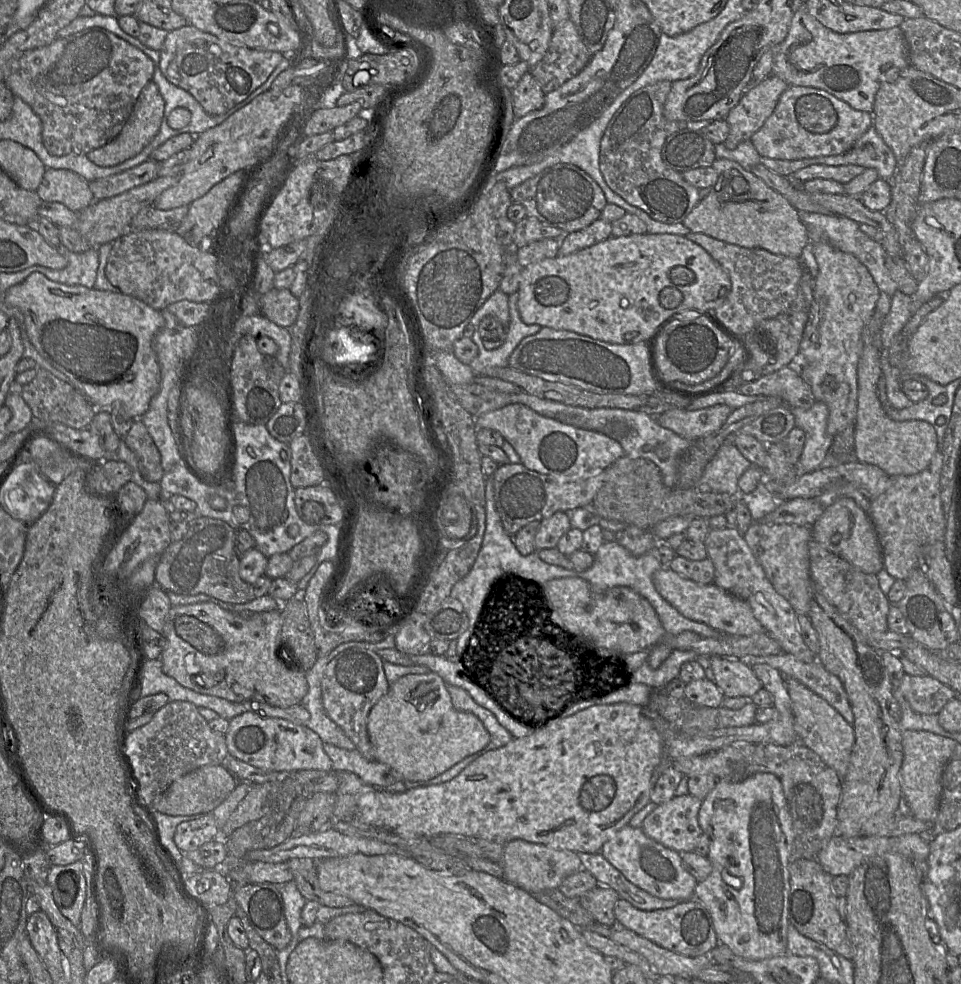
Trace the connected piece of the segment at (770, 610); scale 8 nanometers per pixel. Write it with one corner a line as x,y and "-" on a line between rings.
729,526
722,529
710,529
704,545
715,567
713,583
745,600
764,630
780,644
784,653
792,654
806,663
816,660
817,656
807,647
798,629
797,614
793,607
775,590
739,530

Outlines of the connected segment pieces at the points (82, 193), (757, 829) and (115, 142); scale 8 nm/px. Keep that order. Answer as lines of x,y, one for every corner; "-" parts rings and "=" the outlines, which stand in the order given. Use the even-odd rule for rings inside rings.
47,168
36,193
44,202
59,202
77,213
95,201
90,183
67,169
=
755,773
740,782
718,780
713,790
702,800
698,820
703,834
709,839
709,853
707,857
712,864
712,871
705,880
698,882
692,899
696,899
702,903
710,912
719,944
726,945
736,955
749,960
764,960
787,954
787,930
790,925
789,864
793,860
794,855
794,830
791,814
780,780
772,773
=
151,80
141,90
132,112
120,133
105,145
86,155
93,163
102,167
115,166
138,155
158,133
165,110
165,102
157,84

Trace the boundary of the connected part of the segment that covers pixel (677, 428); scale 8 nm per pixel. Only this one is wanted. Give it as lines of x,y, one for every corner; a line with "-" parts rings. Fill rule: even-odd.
716,404
698,410
675,408
652,416
662,427
685,439
695,440
719,429
731,412
728,405

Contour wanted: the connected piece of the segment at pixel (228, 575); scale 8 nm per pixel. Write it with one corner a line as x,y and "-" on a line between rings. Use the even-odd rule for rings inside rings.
200,517
188,523
189,530
185,536
172,542
160,556
155,571
155,585
165,591
181,595
206,594
223,602
231,604
245,604
256,597
253,586
240,577
240,557
235,550
236,530
222,520

